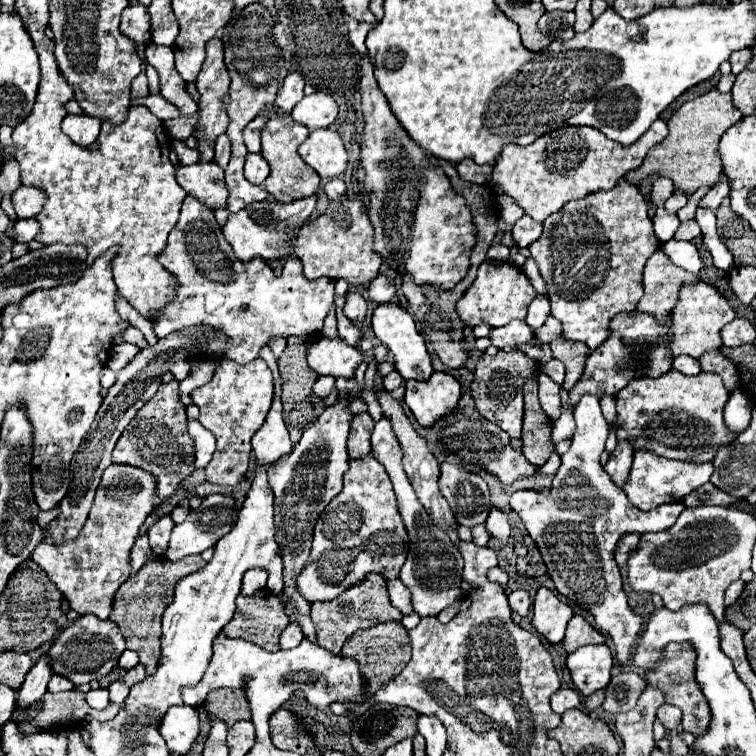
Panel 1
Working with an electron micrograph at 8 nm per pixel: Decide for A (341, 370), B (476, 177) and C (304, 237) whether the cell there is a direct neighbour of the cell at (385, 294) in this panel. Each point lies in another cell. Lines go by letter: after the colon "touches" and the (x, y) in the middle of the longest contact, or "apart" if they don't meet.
A: apart
B: apart
C: touches (372, 278)

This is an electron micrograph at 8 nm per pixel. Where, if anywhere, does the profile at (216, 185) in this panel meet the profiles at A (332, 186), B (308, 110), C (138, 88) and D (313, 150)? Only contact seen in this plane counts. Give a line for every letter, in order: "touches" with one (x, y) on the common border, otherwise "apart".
A: apart
B: apart
C: apart
D: apart

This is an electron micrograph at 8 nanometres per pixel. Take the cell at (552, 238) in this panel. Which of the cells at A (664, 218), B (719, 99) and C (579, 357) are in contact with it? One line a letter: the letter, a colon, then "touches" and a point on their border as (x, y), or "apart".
A: touches (654, 231)
B: touches (629, 181)
C: touches (577, 340)

